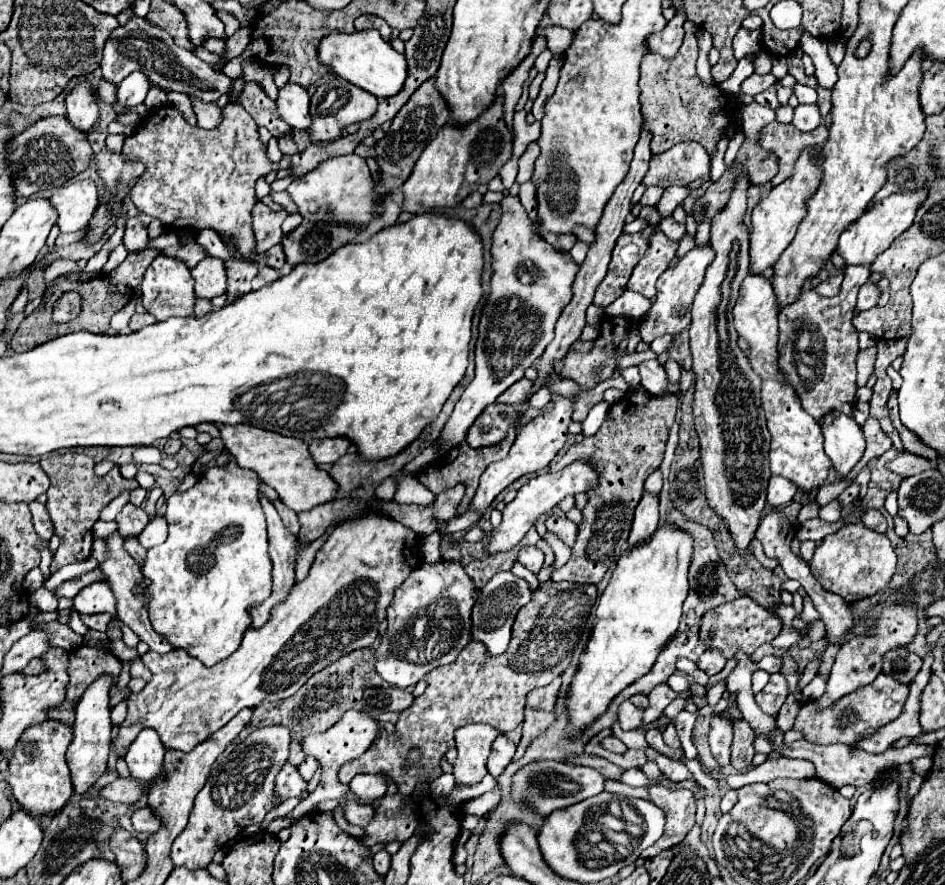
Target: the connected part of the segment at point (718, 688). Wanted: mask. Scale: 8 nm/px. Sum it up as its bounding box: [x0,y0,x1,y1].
[707,680,726,706]

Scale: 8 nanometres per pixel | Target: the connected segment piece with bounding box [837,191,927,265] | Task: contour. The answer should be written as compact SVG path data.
M917 191L917 193L893 193L887 199L875 203L875 207L871 211L867 211L865 215L861 215L855 223L851 223L839 239L839 255L845 261L845 265L871 265L877 255L881 255L891 243L893 239L903 233L915 219L915 211L919 207L919 203L923 203L923 199L927 197L925 191Z

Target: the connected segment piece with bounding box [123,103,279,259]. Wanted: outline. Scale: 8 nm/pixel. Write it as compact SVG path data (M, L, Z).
M227 103L221 109L221 123L211 131L189 125L181 111L171 105L165 105L161 121L141 121L135 133L125 139L123 155L131 159L137 157L145 165L145 173L131 189L131 201L137 209L145 209L147 215L161 219L163 225L177 223L177 227L187 227L195 231L211 227L223 237L231 235L241 255L245 259L255 259L255 237L251 229L251 209L257 203L255 183L261 175L277 171L279 167L267 159L265 145L261 145L259 141L253 117L239 103Z

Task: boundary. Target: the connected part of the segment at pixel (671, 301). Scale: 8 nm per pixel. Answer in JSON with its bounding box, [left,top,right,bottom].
[639,245,713,345]

